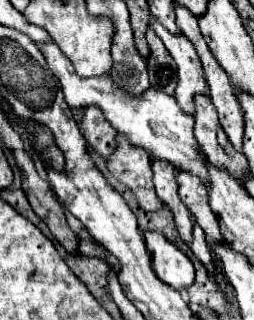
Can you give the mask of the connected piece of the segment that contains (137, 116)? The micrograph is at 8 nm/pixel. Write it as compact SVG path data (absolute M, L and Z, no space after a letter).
M57 43L37 45L37 47L41 47L41 53L51 69L51 73L59 79L67 105L71 105L71 107L97 105L99 109L103 109L103 113L111 121L111 125L119 133L125 133L131 139L131 143L149 151L151 157L171 161L179 169L185 169L187 173L201 177L201 181L205 185L209 185L209 171L205 169L205 153L201 151L201 147L193 135L193 117L185 115L179 109L175 97L171 97L159 89L153 89L153 87L149 87L141 97L129 97L129 93L125 93L125 89L121 89L119 85L113 85L109 81L109 75L103 75L101 79L77 77L77 73L73 71L73 63L65 57L65 53L61 53L61 49L57 49Z

